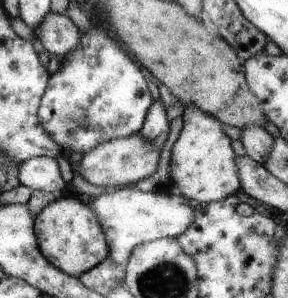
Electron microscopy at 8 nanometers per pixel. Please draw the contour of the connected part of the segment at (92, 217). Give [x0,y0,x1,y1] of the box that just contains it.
[35,196,111,277]

